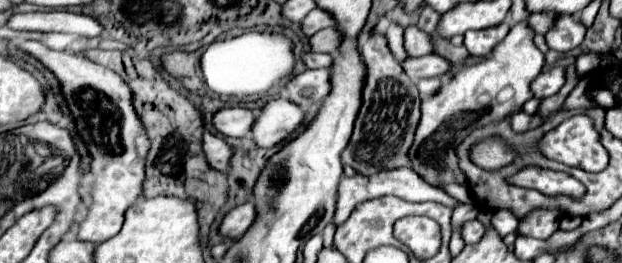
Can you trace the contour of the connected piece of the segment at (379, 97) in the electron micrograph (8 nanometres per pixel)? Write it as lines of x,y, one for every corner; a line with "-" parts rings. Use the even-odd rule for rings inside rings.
374,29
370,39
360,47
366,65
366,81
362,87
362,105
354,123
350,143
342,153
342,161
358,175
374,175
382,169
410,165
408,151
414,143
416,125
420,123
420,93
416,81
408,79
402,65
394,59
384,37
384,29

